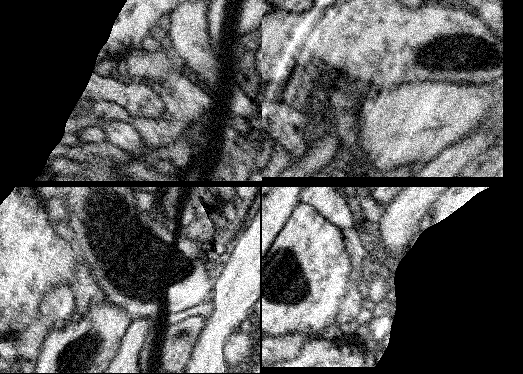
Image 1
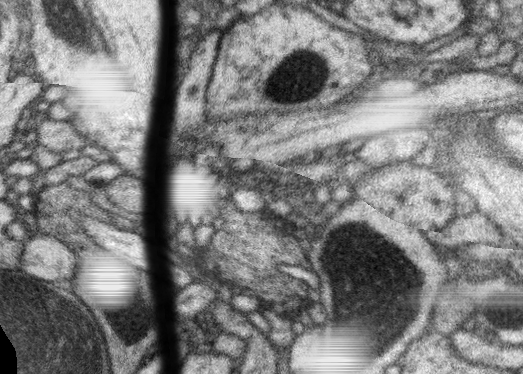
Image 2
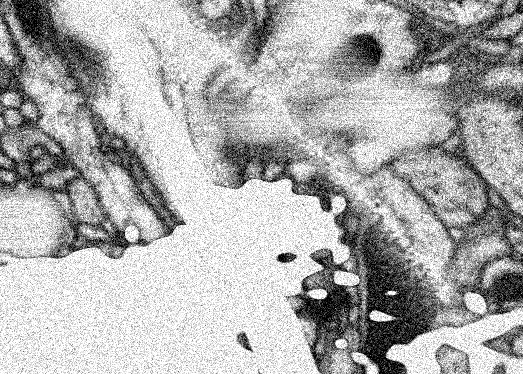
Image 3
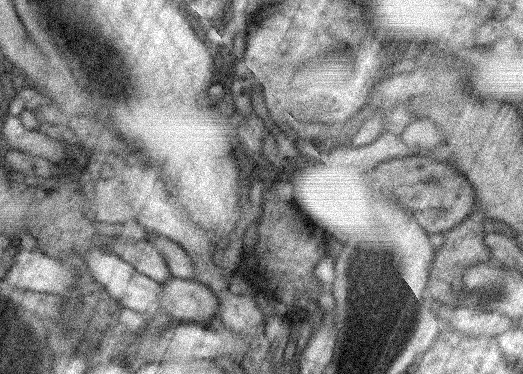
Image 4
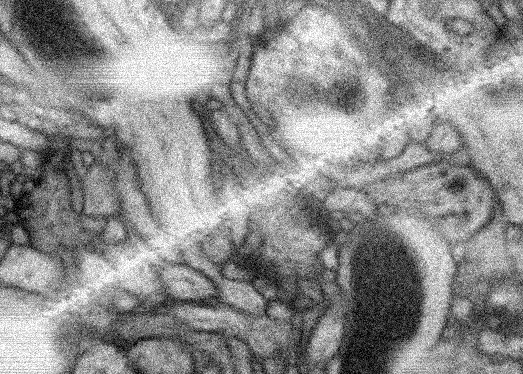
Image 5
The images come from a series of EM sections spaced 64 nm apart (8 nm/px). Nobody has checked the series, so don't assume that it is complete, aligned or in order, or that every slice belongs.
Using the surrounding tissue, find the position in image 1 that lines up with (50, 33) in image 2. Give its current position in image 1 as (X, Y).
(460, 33)

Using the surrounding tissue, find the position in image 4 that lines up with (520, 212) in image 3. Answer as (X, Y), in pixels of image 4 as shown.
(504, 217)

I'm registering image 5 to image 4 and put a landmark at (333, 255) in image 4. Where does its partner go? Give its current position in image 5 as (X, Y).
(337, 241)

